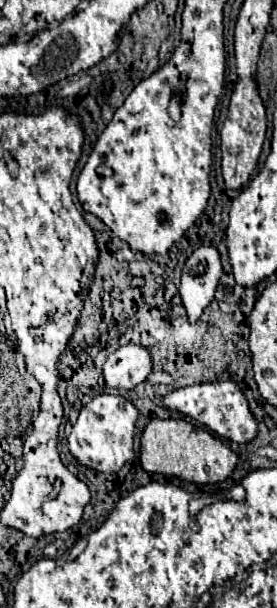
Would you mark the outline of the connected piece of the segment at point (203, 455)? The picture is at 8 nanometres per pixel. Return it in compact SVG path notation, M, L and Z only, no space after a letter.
M151 419L141 435L141 467L147 473L161 473L161 475L173 475L189 483L209 485L225 481L235 465L237 455L223 445L217 437L207 433L201 427L195 427L183 419Z

